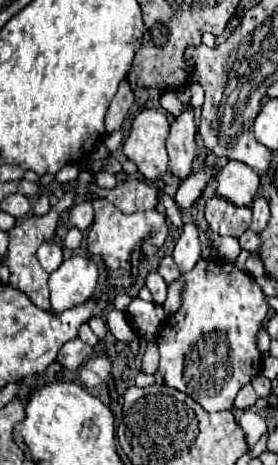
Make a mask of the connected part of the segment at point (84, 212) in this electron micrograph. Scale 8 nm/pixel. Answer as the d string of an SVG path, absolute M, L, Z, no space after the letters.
M82 201L78 203L72 211L70 211L70 221L74 223L74 227L78 227L80 231L86 231L92 225L94 219L94 211L92 211L92 201Z

